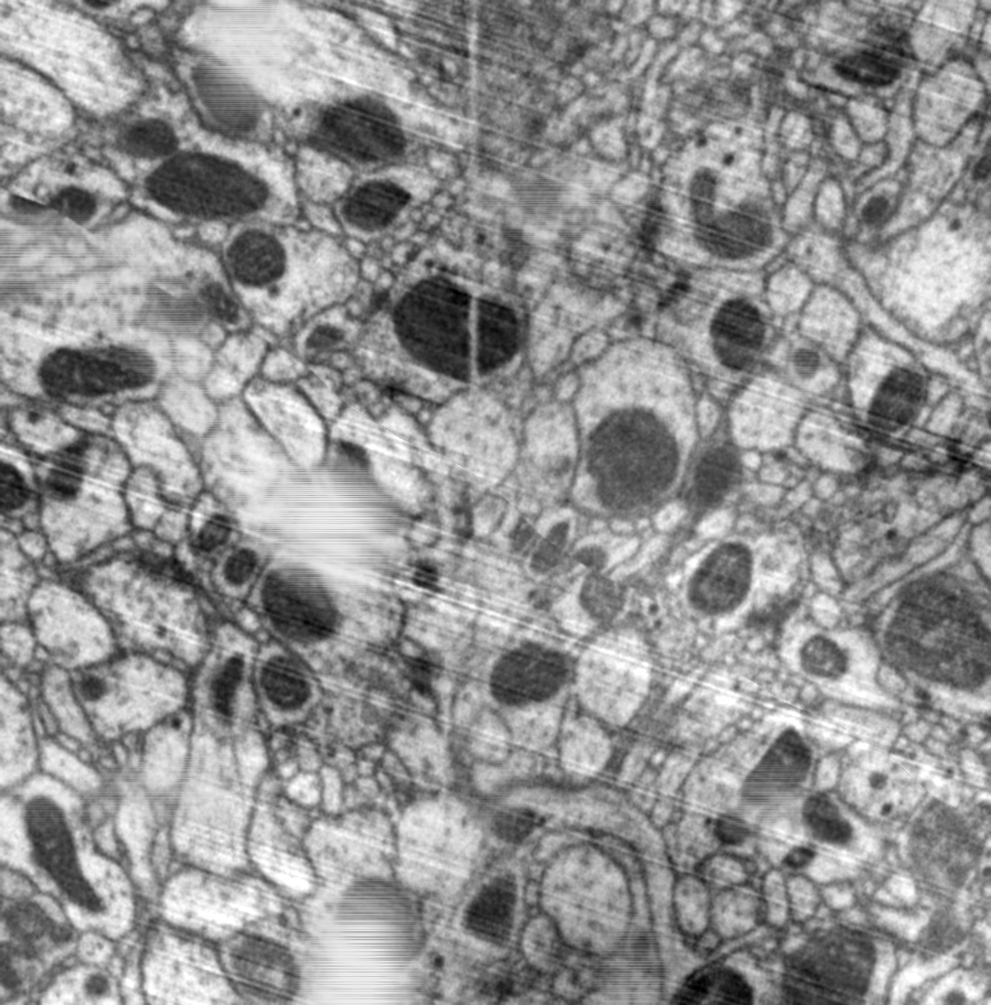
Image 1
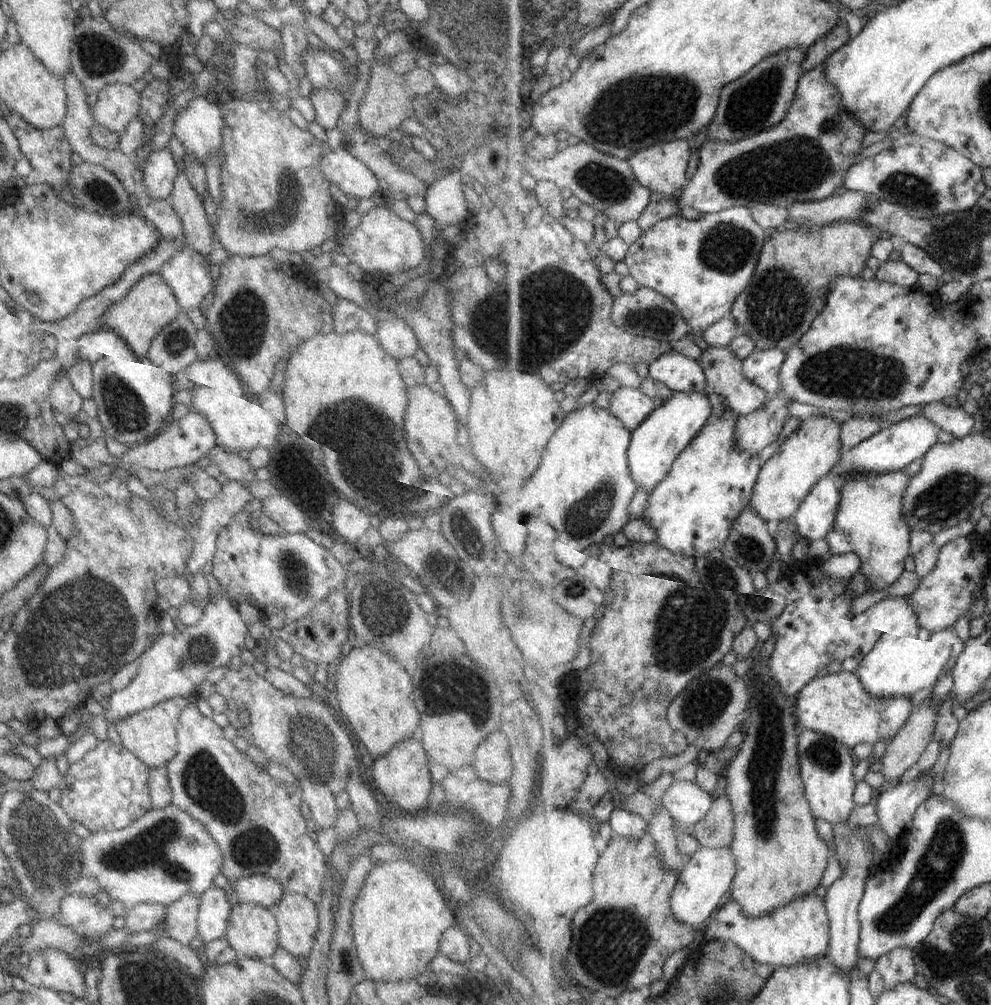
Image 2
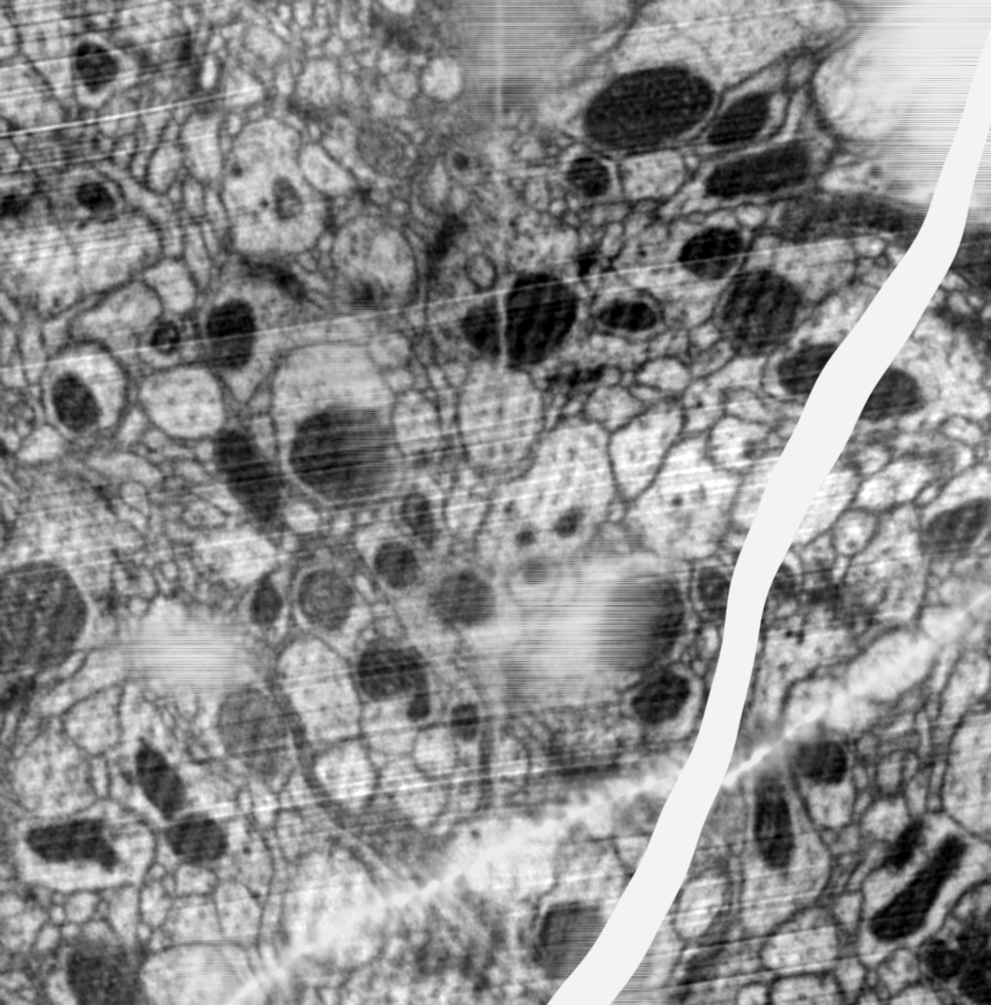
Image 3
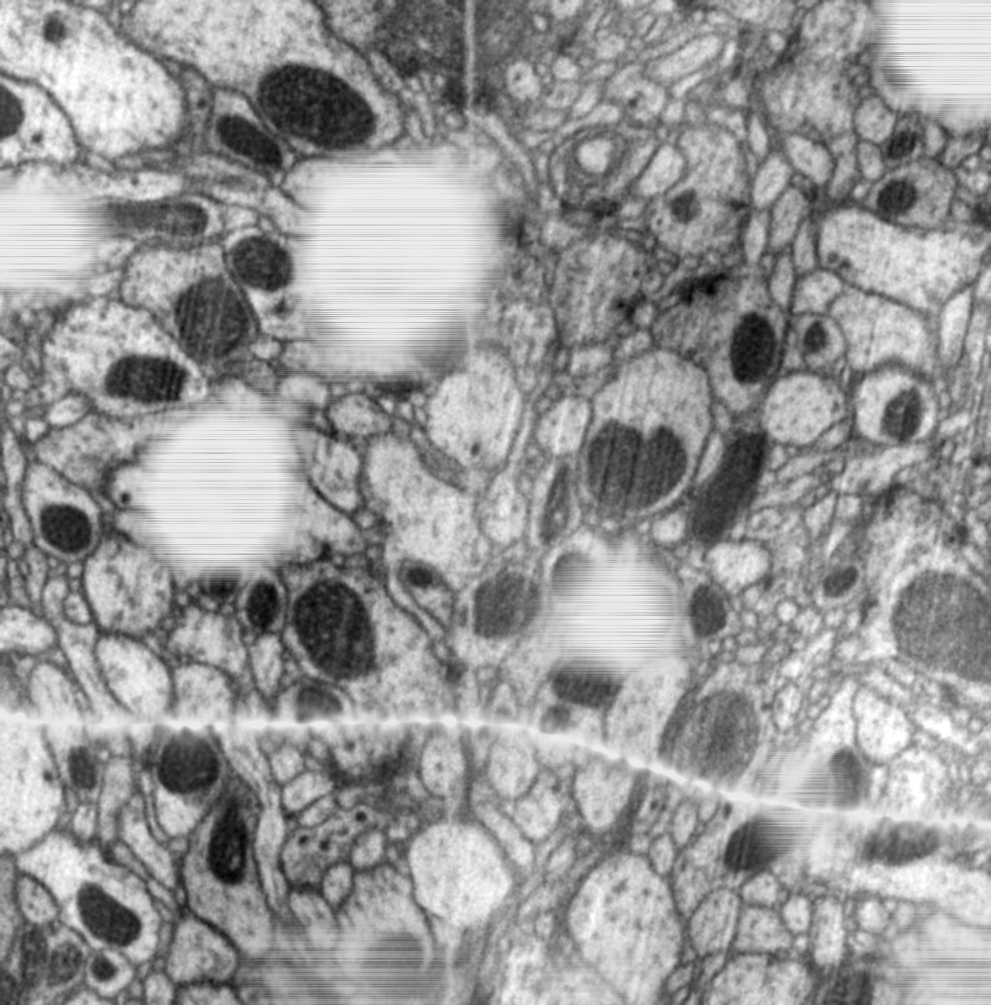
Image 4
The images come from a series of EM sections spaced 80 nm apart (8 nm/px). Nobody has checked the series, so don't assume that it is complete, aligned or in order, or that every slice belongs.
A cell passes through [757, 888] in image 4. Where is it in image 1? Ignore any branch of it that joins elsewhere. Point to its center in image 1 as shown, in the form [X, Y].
[720, 872]

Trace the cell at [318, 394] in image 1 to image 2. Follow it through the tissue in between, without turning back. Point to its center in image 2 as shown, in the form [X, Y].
[632, 405]

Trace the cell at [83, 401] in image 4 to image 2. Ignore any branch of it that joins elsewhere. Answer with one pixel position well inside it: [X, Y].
[952, 419]

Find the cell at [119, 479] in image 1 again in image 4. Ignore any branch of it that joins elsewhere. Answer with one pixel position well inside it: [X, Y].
[129, 591]

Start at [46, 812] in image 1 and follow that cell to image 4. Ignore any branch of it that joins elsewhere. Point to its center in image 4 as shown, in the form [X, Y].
[109, 908]

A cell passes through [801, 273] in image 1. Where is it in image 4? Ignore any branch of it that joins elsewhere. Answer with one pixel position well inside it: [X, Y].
[814, 292]

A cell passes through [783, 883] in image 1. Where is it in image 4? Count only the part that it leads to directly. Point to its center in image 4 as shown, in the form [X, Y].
[798, 915]

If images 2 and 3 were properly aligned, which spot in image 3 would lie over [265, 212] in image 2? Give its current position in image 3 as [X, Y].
[258, 215]

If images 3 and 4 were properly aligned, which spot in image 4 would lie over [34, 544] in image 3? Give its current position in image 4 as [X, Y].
[936, 551]

